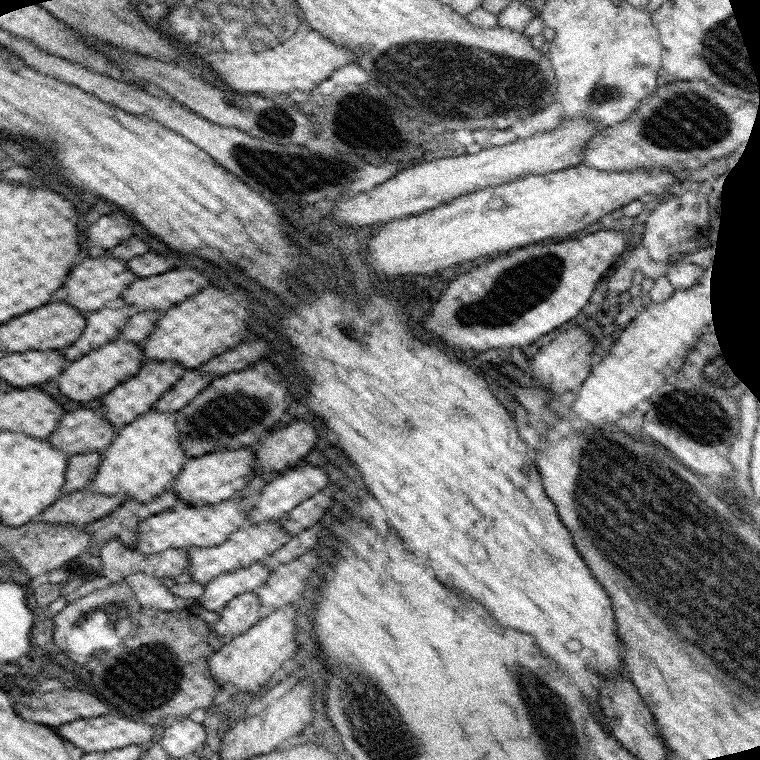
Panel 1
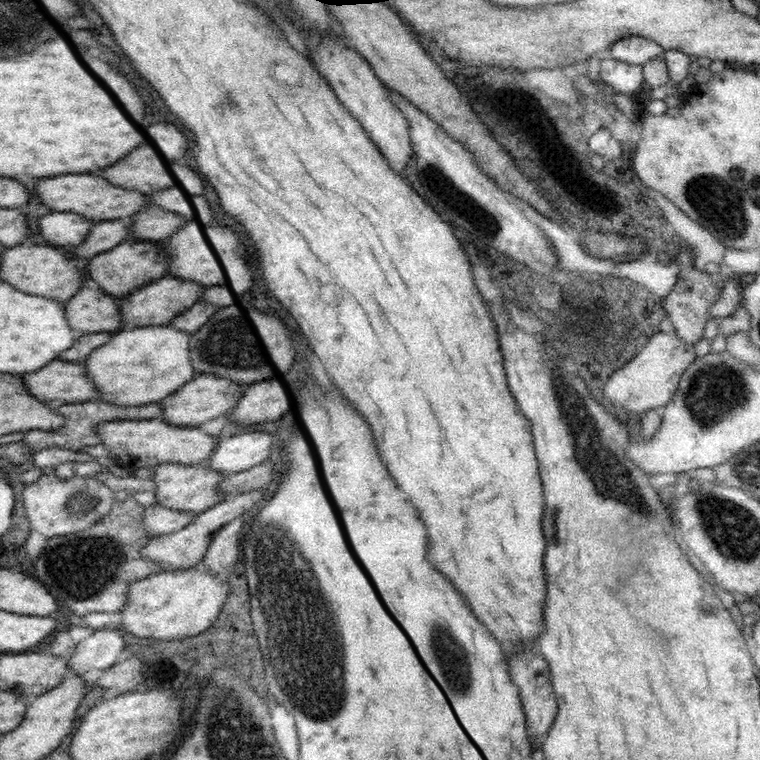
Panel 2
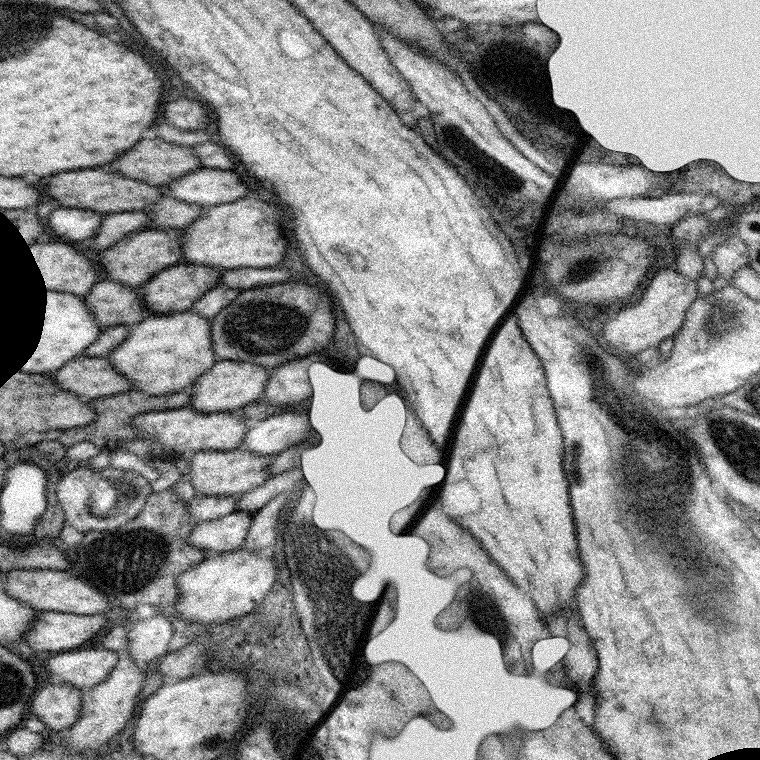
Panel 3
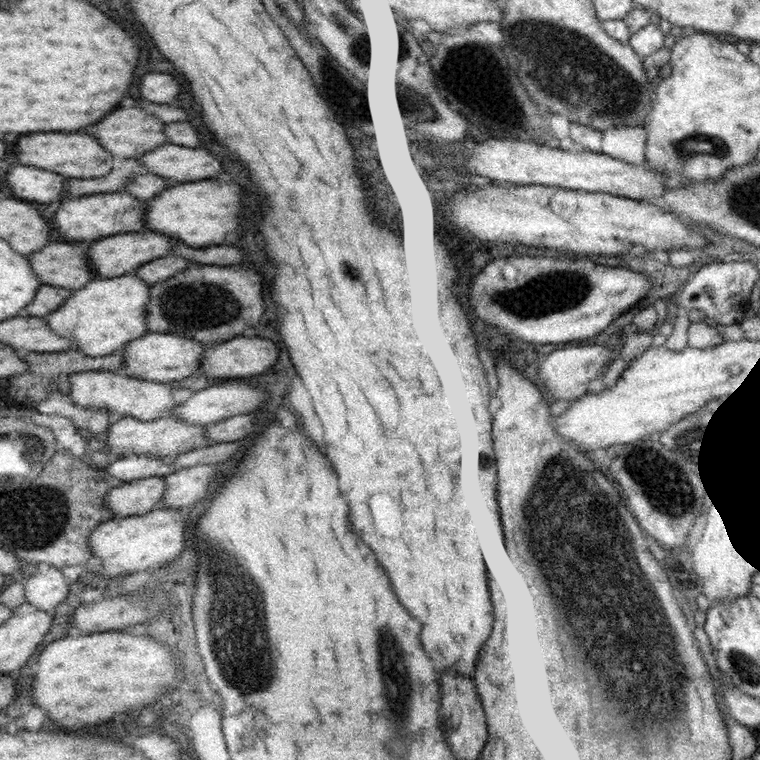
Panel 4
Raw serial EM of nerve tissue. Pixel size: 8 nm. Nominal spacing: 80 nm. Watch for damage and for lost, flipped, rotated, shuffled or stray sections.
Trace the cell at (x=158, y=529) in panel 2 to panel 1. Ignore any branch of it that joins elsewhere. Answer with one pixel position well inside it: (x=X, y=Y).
(x=223, y=589)

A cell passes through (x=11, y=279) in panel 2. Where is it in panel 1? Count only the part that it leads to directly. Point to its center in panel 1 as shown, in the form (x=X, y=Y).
(x=34, y=414)

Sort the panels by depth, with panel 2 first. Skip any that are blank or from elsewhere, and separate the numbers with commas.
2, 3, 4, 1

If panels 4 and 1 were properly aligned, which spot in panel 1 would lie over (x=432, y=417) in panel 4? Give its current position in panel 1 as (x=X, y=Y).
(x=473, y=439)

